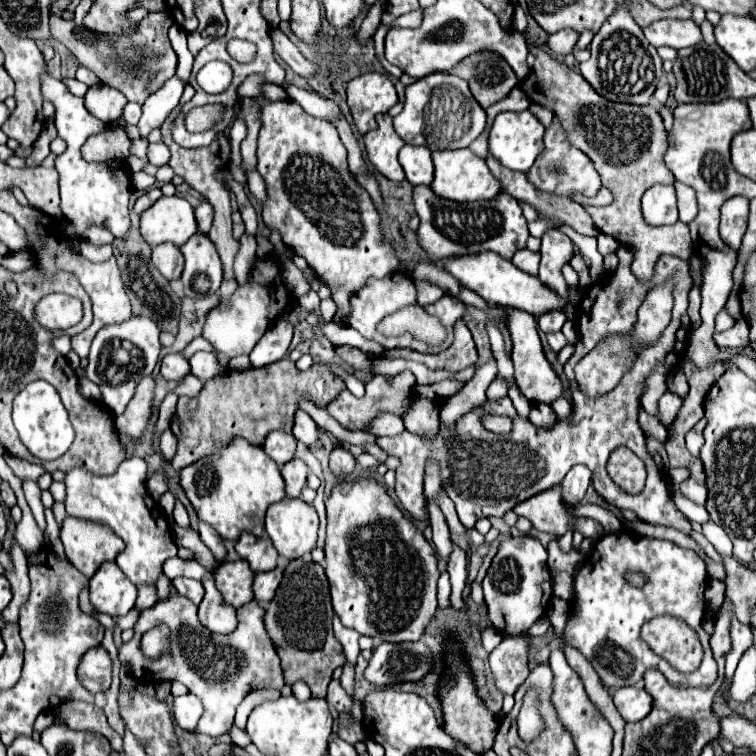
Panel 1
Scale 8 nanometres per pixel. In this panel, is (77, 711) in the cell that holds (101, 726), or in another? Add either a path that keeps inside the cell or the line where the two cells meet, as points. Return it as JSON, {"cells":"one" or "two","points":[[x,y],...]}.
{"cells":"one","points":[[87,721]]}

